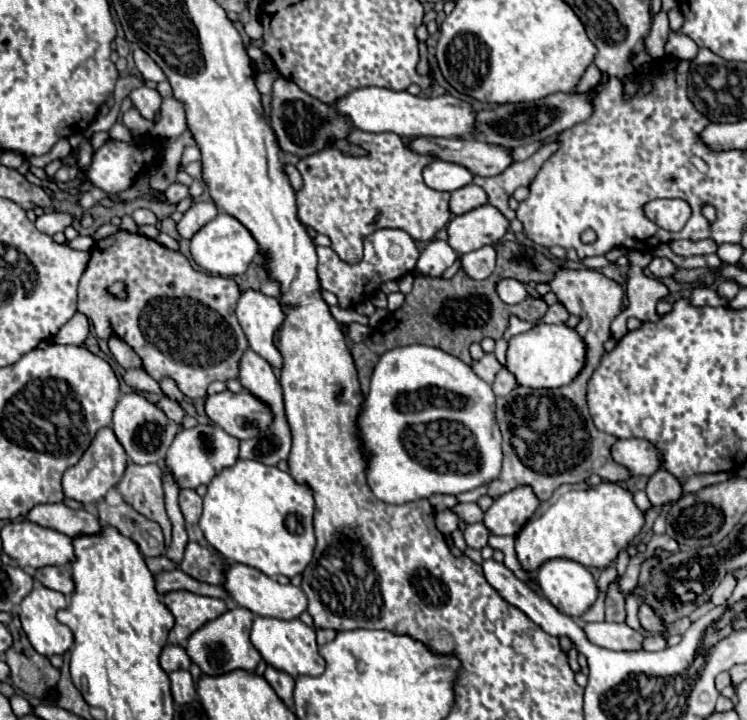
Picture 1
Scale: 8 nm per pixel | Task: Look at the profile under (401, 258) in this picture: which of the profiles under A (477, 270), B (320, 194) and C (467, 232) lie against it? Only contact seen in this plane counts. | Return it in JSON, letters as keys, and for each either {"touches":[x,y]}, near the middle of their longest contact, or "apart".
{"A":"apart","B":{"touches":[367,236]},"C":"apart"}

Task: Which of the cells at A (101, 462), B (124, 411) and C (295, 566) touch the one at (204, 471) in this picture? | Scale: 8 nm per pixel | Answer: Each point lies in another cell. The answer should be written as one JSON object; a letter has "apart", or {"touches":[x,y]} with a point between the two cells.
{"A":"apart","B":{"touches":[169,446]},"C":{"touches":[221,471]}}

